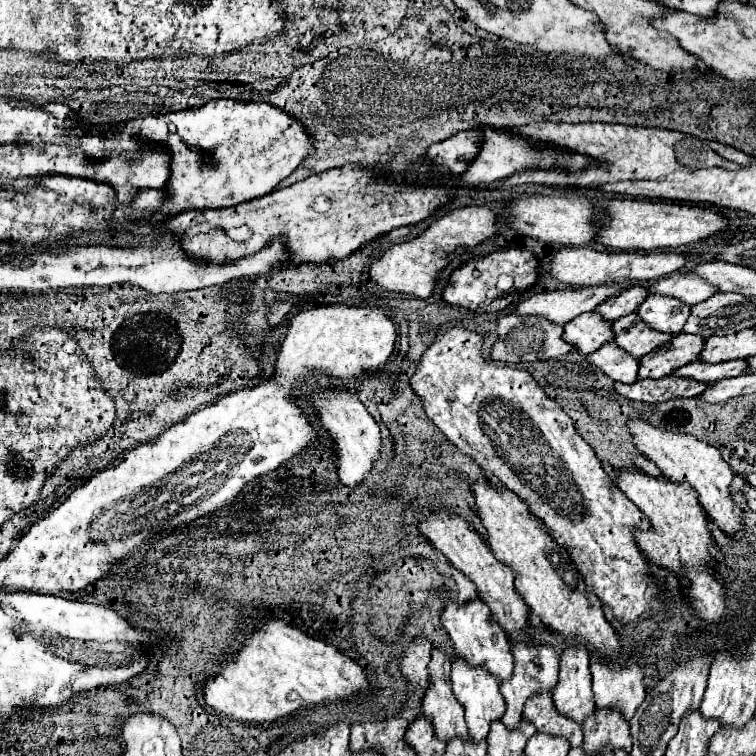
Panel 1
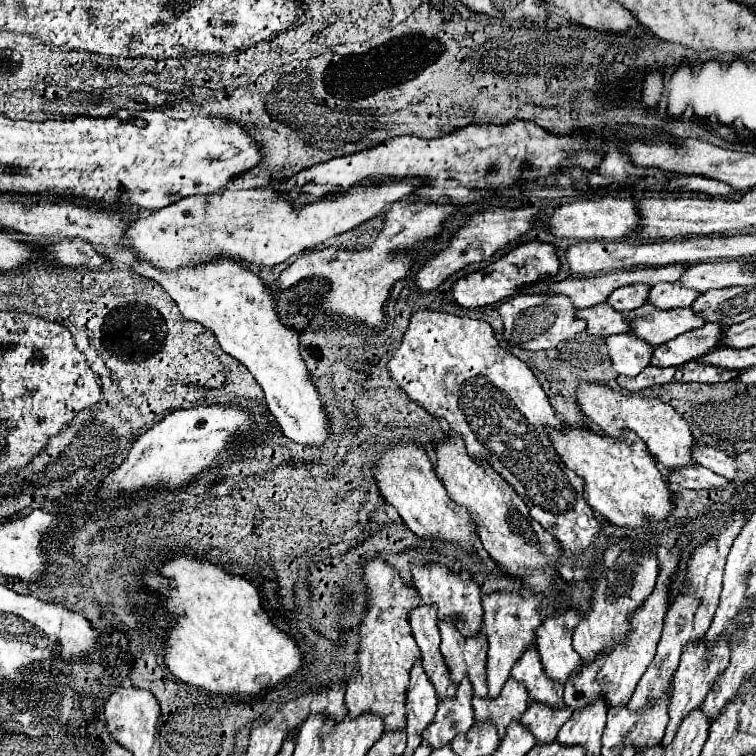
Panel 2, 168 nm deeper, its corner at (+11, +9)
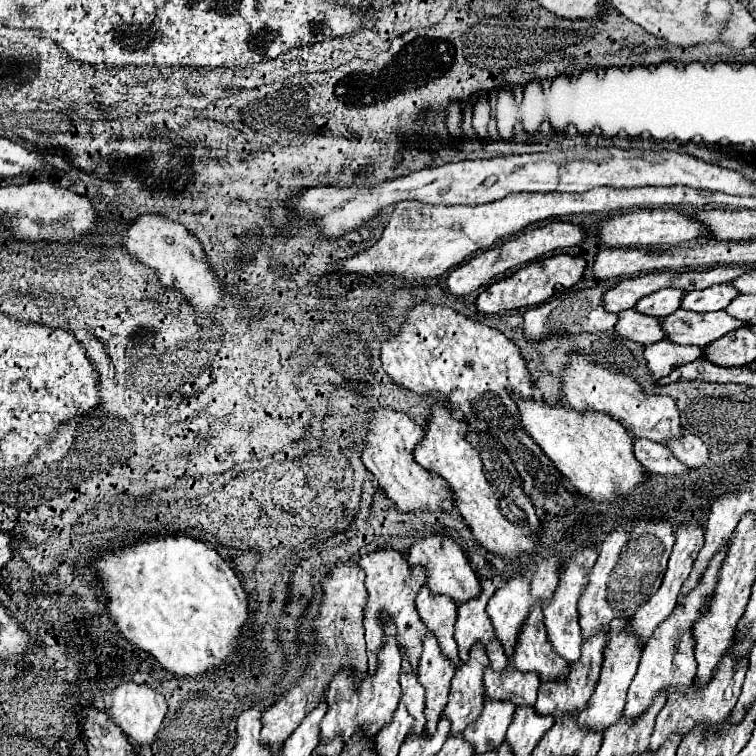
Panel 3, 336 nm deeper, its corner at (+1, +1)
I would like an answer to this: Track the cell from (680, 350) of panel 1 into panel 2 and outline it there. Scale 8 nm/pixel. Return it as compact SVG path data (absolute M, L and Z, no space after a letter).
M705 323L701 329L695 329L693 333L683 333L681 337L665 345L659 345L653 353L651 365L657 367L683 365L711 353L721 345L723 345L723 327L719 323Z

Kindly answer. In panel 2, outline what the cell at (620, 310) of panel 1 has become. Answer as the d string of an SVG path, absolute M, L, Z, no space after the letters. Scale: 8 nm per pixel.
M639 283L639 285L627 285L627 287L621 287L617 291L613 291L609 295L609 305L613 305L613 309L617 311L631 311L631 309L637 309L637 307L643 307L649 299L649 291L651 291L651 285L645 285L645 283Z

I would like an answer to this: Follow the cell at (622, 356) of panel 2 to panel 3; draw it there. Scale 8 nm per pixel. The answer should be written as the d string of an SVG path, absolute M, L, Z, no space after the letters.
M667 339L643 349L643 357L647 361L647 369L653 377L653 381L669 375L671 369L675 369L679 365L699 359L701 353L703 353L701 347L683 347L683 345L675 345L671 341L667 341Z

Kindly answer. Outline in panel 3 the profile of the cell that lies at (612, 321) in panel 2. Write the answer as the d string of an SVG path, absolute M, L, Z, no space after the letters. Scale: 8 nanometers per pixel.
M635 309L621 311L621 313L617 313L617 317L619 317L619 321L615 325L615 333L623 339L629 339L629 341L635 341L641 345L651 345L651 343L665 339L663 337L665 333L661 331L657 317L643 315Z

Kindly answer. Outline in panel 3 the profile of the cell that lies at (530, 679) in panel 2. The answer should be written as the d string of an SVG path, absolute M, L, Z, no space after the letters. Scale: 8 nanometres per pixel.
M535 605L529 613L521 635L519 645L513 653L513 667L527 673L535 673L541 681L565 681L569 673L567 661L557 657L555 649L551 647L545 625L543 625L543 613L541 607Z

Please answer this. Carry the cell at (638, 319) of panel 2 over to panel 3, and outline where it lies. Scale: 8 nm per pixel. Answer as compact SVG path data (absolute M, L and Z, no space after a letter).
M677 309L675 313L661 319L661 329L665 331L671 343L697 345L697 347L707 347L715 339L743 325L745 325L743 321L727 315L725 311L693 313Z

